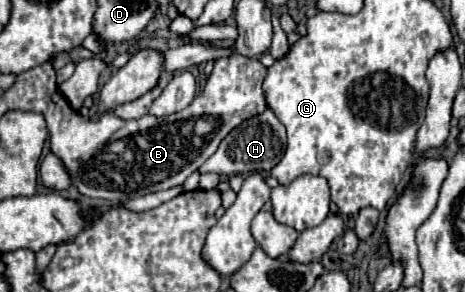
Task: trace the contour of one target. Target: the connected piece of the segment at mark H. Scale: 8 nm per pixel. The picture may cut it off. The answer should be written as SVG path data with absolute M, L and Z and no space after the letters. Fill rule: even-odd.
M265 110L263 114L257 114L243 124L239 124L235 130L231 130L225 140L221 142L219 150L199 168L199 172L217 172L217 174L243 174L243 172L261 172L271 170L285 154L287 136L285 126L277 120L273 110Z

